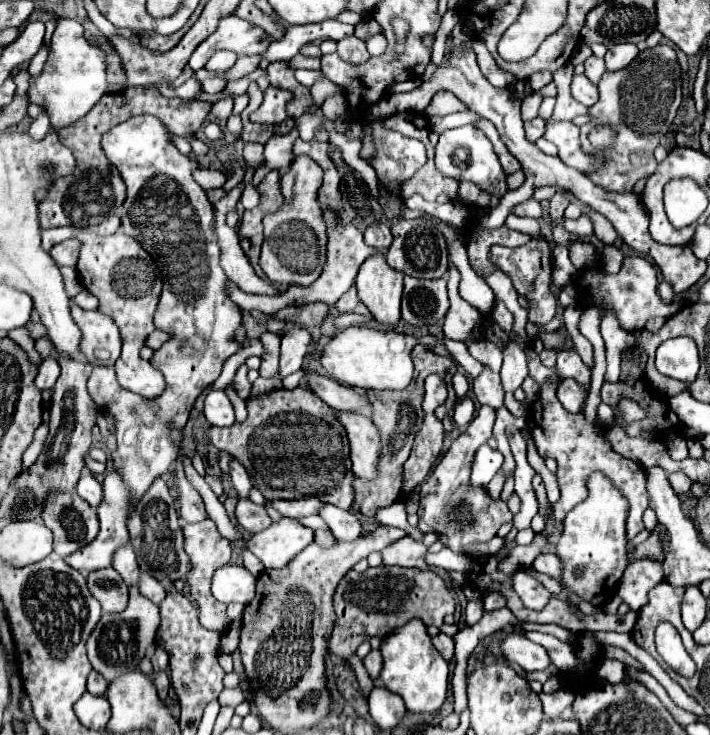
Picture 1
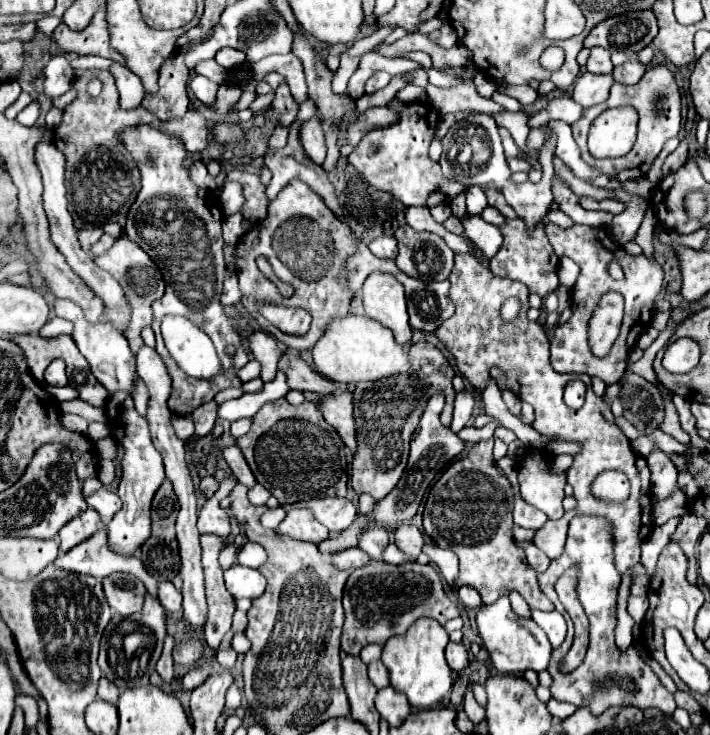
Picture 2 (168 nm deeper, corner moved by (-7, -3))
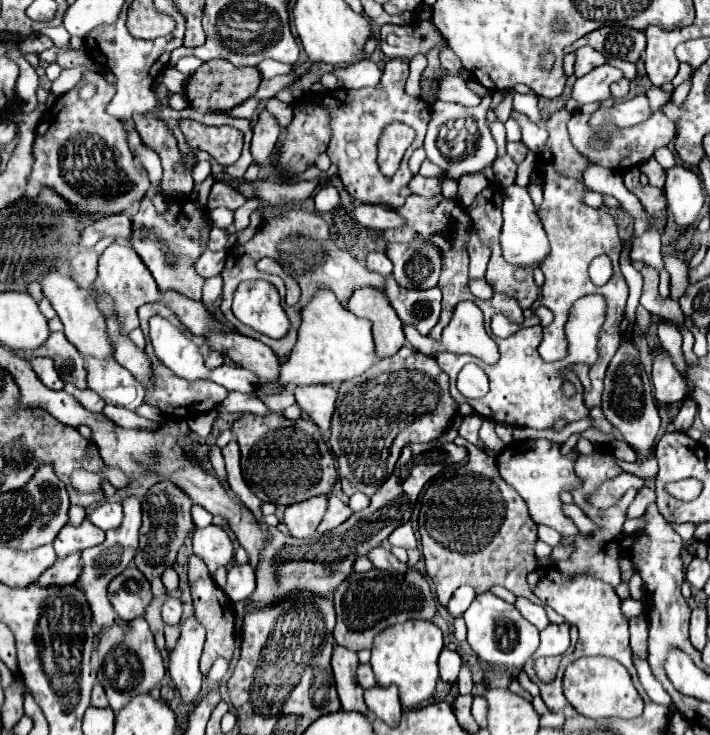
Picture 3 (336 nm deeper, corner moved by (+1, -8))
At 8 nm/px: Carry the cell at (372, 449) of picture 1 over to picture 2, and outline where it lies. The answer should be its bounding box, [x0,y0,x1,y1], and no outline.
[320,393,358,455]

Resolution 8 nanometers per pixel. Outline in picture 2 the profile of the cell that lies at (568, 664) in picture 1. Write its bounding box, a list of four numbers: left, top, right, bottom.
[532,611,566,649]

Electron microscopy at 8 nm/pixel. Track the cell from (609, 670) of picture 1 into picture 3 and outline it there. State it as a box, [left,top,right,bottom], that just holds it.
[622,598,644,618]

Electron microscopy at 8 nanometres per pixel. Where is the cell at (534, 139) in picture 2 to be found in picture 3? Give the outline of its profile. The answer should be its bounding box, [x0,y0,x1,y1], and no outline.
[508,142,526,164]

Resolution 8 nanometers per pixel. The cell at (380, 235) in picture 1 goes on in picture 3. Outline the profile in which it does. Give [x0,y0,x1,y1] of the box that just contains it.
[366,252,392,276]

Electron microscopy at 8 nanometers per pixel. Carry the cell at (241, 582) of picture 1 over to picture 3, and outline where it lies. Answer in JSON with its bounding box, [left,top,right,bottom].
[224,564,256,602]

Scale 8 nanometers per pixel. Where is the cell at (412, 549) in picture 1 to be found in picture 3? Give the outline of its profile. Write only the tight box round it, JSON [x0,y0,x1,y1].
[388,522,416,550]

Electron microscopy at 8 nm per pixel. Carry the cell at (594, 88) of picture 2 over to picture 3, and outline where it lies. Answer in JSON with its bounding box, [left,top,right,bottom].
[572,64,622,104]

